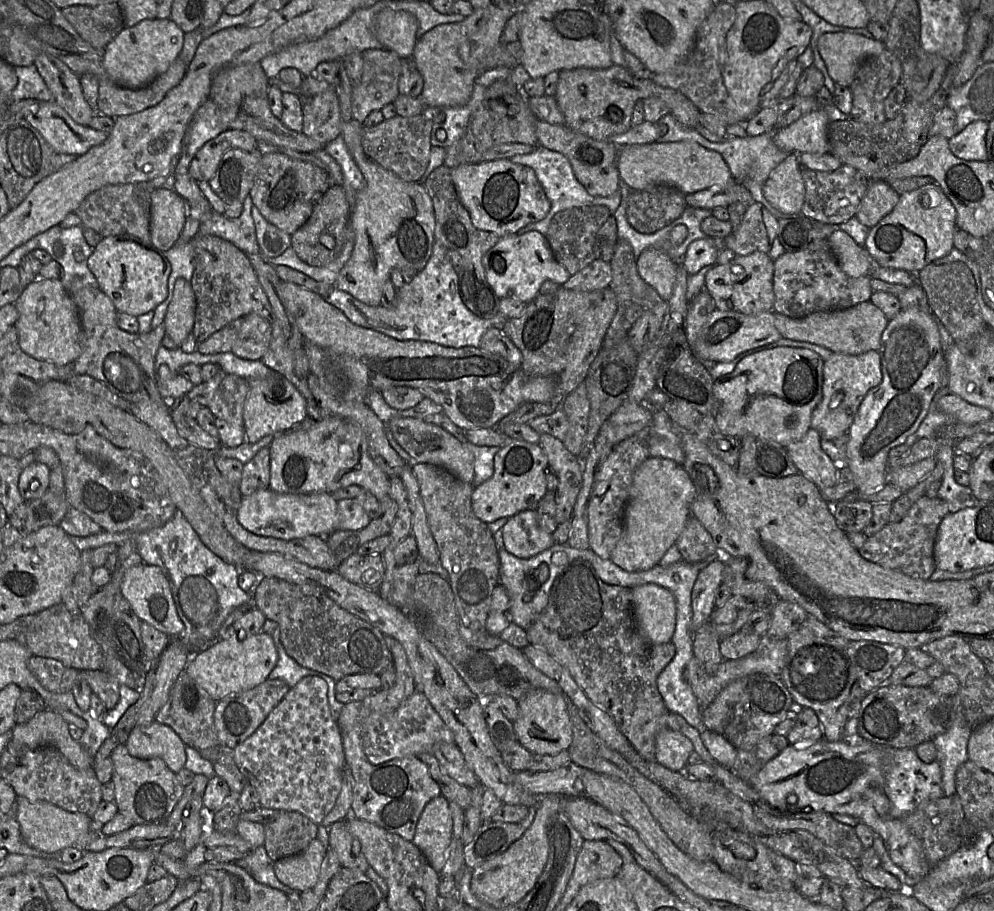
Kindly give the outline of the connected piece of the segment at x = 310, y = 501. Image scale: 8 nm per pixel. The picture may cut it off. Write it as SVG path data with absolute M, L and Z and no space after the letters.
M270 488L259 489L250 495L242 495L238 521L249 532L263 537L286 541L309 535L327 537L337 530L337 501L328 492L282 494Z

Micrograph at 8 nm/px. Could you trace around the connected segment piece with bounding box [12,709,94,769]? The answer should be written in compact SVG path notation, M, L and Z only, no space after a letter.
M50 709L39 712L26 723L16 724L13 728L12 740L31 749L53 746L73 766L79 769L93 767L94 758L79 741L72 738L69 725L61 715Z

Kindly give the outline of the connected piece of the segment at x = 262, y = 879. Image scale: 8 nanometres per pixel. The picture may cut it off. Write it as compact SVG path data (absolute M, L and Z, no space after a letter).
M264 846L263 849L253 849L244 858L233 862L233 864L247 869L254 879L261 884L278 889L285 894L293 891L277 878L274 871L274 862L271 862L264 853Z

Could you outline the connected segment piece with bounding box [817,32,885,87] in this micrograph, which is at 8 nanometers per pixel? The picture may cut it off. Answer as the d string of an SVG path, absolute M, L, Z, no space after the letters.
M835 32L821 35L817 48L833 81L850 87L862 62L880 55L885 46L859 34Z

